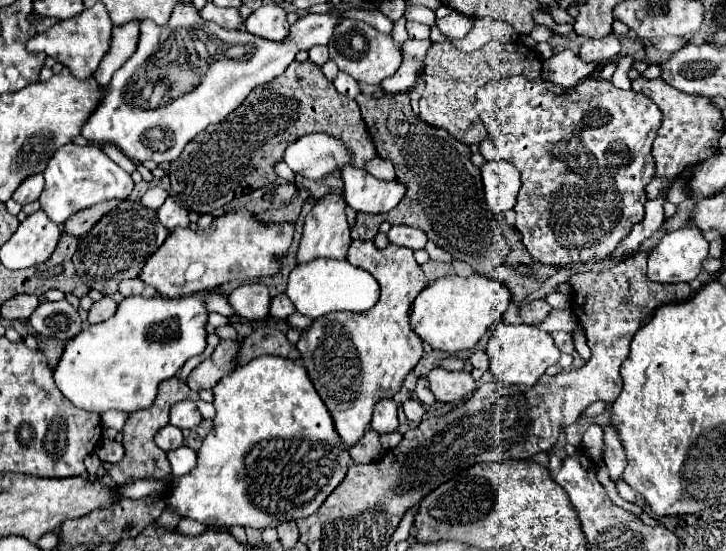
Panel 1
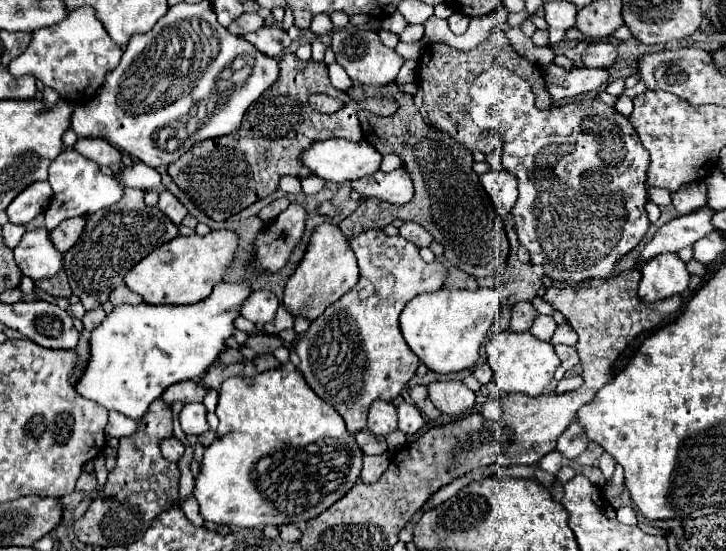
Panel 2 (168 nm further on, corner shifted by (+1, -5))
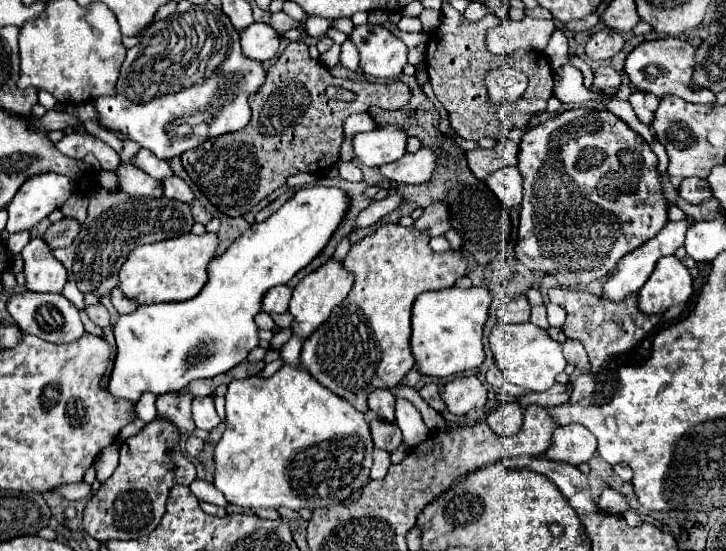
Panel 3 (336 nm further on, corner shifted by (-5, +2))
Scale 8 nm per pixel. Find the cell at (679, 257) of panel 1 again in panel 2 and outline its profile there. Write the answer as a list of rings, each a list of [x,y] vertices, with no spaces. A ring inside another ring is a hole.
[[[659,254],[641,266],[639,298],[653,304],[687,290],[687,284],[689,272],[685,270],[685,262],[679,260],[677,254]]]

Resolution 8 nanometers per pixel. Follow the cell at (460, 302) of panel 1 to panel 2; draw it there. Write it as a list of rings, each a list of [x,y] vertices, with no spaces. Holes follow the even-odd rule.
[[[497,288],[437,290],[415,296],[401,312],[401,332],[409,348],[431,372],[451,374],[471,370],[479,360],[479,346],[485,340],[497,312],[501,294]]]

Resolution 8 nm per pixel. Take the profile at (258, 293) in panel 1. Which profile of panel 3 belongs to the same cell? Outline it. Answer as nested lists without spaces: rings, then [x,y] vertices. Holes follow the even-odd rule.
[[[277,285],[263,295],[261,311],[265,311],[265,313],[285,313],[287,307],[289,307],[289,299],[291,299],[291,289],[287,285]]]

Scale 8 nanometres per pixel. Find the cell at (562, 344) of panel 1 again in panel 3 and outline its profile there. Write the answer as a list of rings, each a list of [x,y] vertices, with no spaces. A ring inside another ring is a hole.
[[[567,339],[567,341],[563,343],[563,353],[565,353],[567,363],[571,363],[571,365],[575,365],[575,367],[579,367],[579,369],[585,369],[585,367],[589,365],[585,347],[583,347],[579,341]]]

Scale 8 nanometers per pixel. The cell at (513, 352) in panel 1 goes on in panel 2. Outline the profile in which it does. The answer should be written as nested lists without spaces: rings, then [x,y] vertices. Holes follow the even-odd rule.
[[[503,330],[493,336],[487,344],[489,366],[495,374],[495,384],[503,392],[521,392],[527,396],[541,396],[547,392],[547,386],[553,380],[553,374],[559,366],[559,358],[549,342],[535,338],[531,332],[511,332]]]

